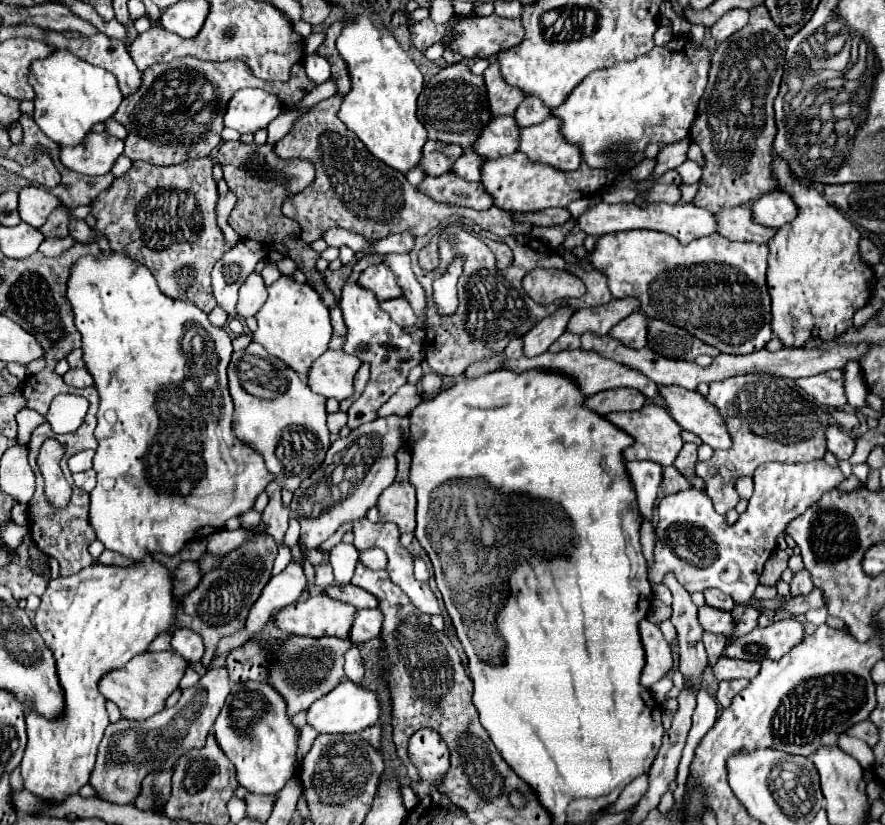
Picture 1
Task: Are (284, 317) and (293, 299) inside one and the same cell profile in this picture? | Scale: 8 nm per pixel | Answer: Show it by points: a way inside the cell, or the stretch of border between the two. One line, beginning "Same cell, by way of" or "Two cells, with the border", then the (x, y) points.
Same cell, by way of (288, 307)

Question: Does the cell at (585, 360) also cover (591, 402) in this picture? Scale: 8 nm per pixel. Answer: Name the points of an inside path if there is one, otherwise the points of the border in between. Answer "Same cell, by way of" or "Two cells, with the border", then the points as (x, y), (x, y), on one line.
Two cells, with the border (587, 396), (592, 396), (596, 393), (604, 392), (610, 389), (634, 388), (640, 391), (640, 393), (643, 393), (647, 397), (647, 400)

